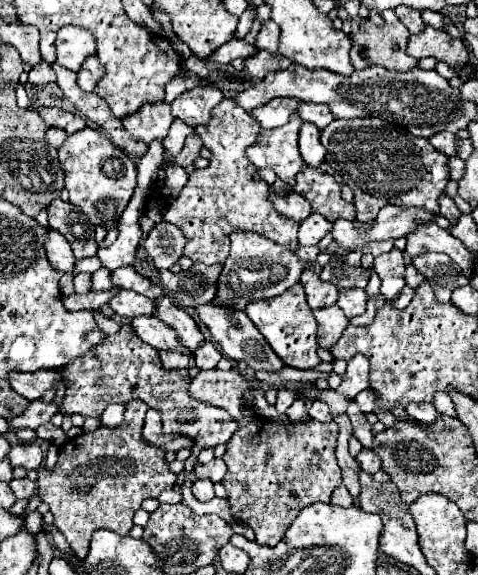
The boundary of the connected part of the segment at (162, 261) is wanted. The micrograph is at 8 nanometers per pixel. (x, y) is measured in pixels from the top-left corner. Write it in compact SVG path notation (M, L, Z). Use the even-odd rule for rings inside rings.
M159 222L145 238L145 250L149 254L149 260L159 270L169 270L173 264L177 264L177 260L183 256L183 248L183 232L169 222Z

